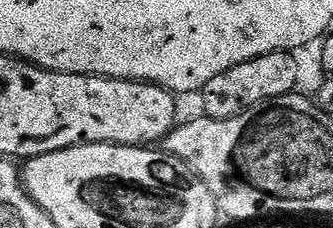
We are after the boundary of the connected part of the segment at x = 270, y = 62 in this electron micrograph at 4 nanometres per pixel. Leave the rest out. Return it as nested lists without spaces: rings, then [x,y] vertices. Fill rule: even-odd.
[[[286,50],[273,52],[269,56],[257,56],[245,64],[237,64],[229,68],[229,72],[221,72],[221,76],[213,76],[213,80],[209,80],[209,84],[205,84],[201,91],[202,113],[208,118],[225,120],[260,106],[262,102],[292,93],[299,82],[299,62],[294,57],[298,58]]]

